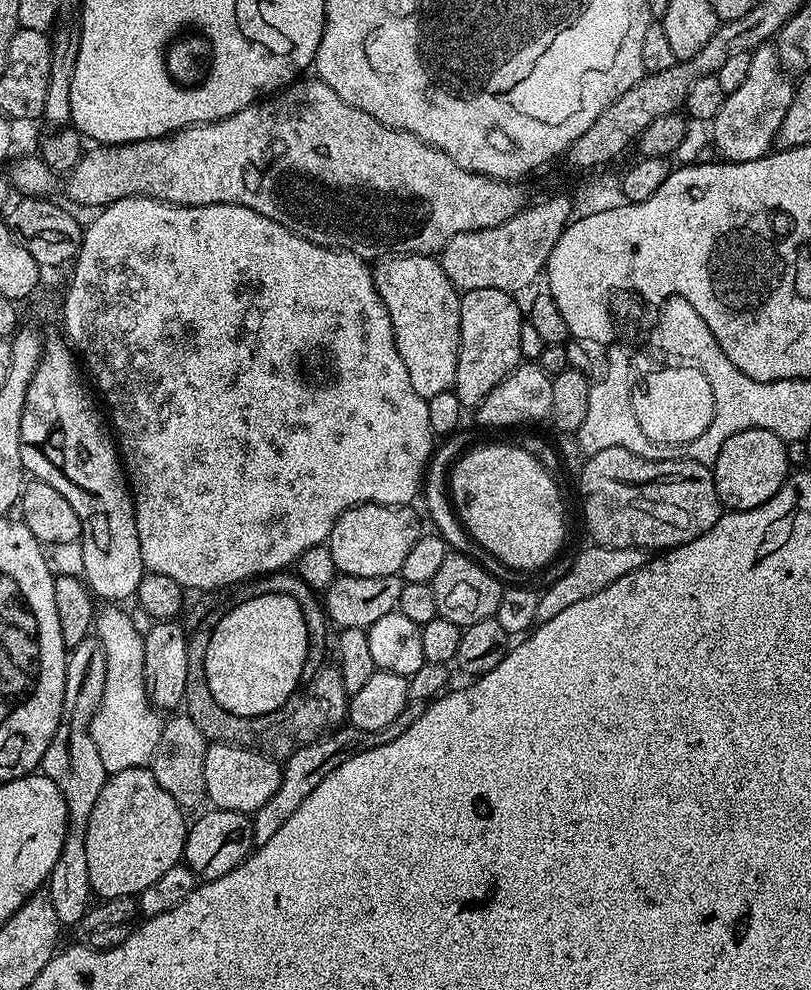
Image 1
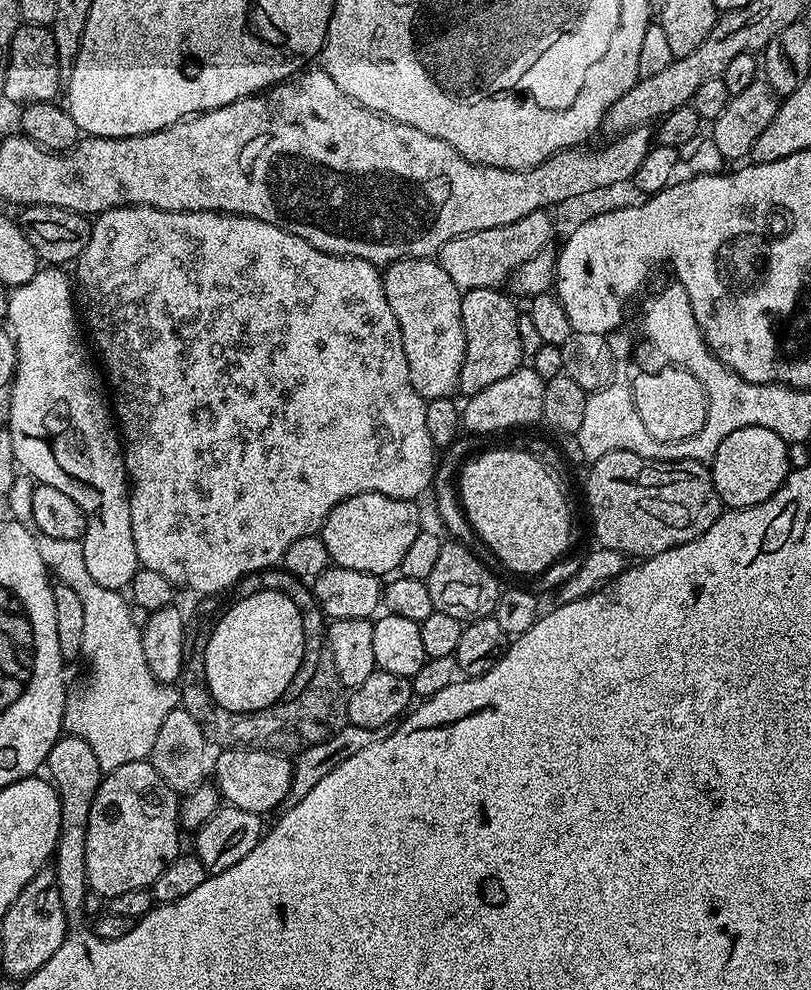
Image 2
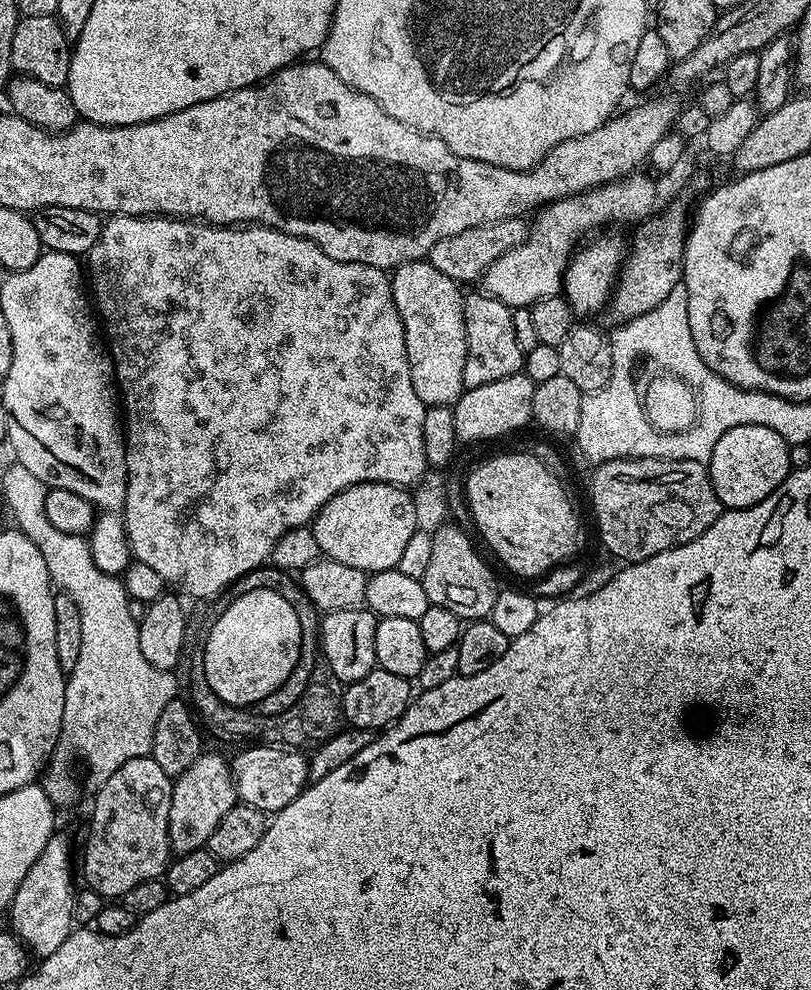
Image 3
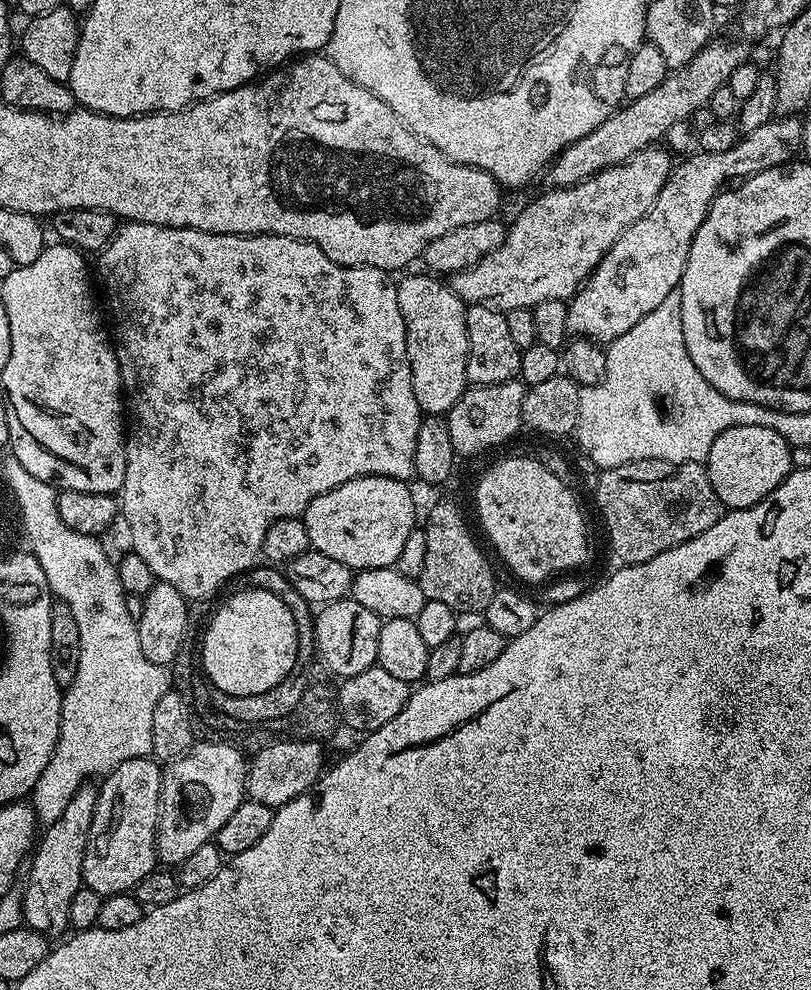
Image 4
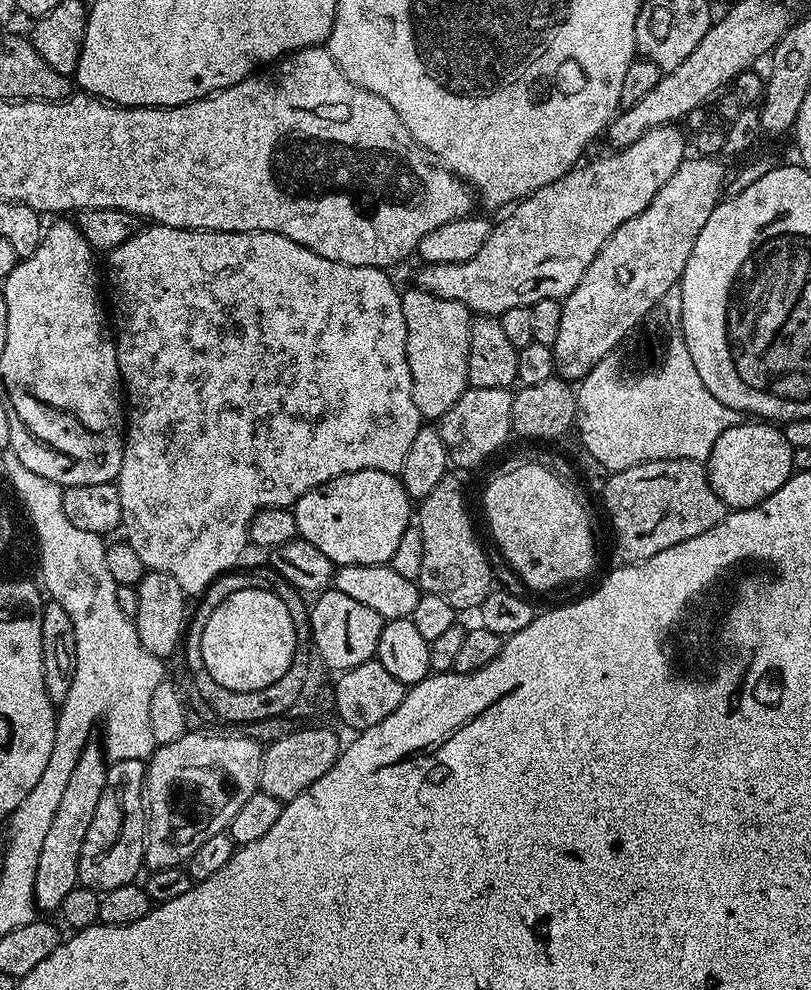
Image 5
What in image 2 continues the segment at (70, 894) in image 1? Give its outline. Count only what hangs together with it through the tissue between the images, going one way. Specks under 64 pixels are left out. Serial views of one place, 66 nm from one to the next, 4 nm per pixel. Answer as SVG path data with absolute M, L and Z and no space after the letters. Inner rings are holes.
M71 734L61 735L56 745L50 750L46 761L46 772L57 792L60 793L60 837L56 843L54 871L58 896L62 898L62 910L69 925L76 926L79 920L85 919L83 902L89 892L86 878L86 826L90 822L90 806L94 802L94 794L98 790L102 773L98 766L98 758L94 758L94 750L82 738Z

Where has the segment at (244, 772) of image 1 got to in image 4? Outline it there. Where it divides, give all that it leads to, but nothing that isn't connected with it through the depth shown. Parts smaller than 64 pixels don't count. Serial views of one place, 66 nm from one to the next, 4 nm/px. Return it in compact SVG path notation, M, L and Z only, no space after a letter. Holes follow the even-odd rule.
M287 738L277 744L268 744L256 757L251 757L246 777L246 796L254 802L262 802L272 809L288 804L308 791L325 771L324 744L318 740Z

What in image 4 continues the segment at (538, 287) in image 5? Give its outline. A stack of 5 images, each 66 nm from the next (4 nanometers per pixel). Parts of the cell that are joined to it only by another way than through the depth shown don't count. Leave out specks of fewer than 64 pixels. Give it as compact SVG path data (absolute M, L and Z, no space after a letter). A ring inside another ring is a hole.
M653 146L643 148L641 152L635 152L625 164L615 164L606 170L602 170L598 174L594 174L590 178L586 178L582 182L578 182L569 188L554 188L549 187L548 192L544 192L541 196L536 196L520 213L516 216L516 221L513 224L507 225L504 233L504 241L490 254L483 256L481 260L473 268L466 269L465 272L451 273L450 283L454 294L458 294L458 298L464 301L465 305L470 304L485 304L491 308L498 308L501 312L507 314L511 308L532 308L538 302L546 302L547 300L563 300L571 301L572 297L580 291L585 280L592 275L593 270L600 265L600 260L610 250L613 242L620 237L627 228L634 226L634 222L638 222L638 218L642 218L642 214L646 214L650 210L650 206L654 206L654 202L658 198L658 194L662 190L662 186L668 180L668 175L672 173L674 167L674 156L667 147Z

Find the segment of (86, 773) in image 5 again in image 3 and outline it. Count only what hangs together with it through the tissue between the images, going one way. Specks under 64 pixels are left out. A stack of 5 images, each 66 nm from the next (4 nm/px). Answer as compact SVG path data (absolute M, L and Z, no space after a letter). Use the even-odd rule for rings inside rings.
M57 830L38 854L38 862L26 870L26 878L22 878L22 886L18 886L6 913L7 919L12 919L11 931L33 957L54 954L62 942L69 940L74 931L77 891L77 885L72 885L72 844L63 830Z

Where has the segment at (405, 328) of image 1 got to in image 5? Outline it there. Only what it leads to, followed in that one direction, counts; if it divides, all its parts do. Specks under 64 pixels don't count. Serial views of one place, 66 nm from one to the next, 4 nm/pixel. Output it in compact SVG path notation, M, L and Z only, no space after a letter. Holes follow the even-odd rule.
M415 286L400 297L402 318L406 318L406 358L410 362L410 378L414 406L428 422L441 416L462 398L468 383L468 355L470 354L470 326L474 316L462 302L438 298Z

